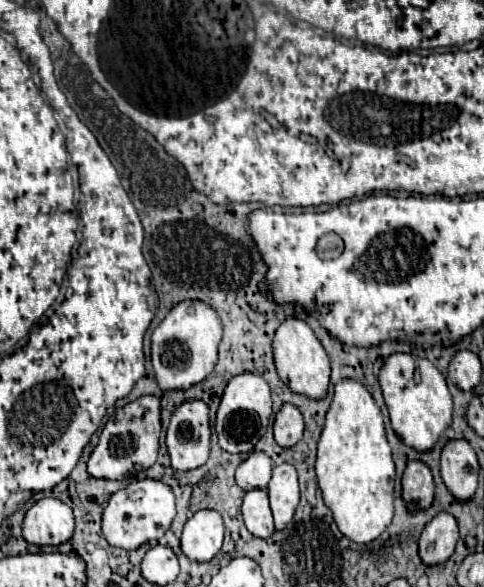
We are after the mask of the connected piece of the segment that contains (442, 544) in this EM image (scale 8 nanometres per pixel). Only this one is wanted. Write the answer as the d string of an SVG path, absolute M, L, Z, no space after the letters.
M441 511L437 513L423 529L421 539L419 539L419 555L425 565L437 565L449 559L455 551L459 539L459 529L457 529L457 519Z

